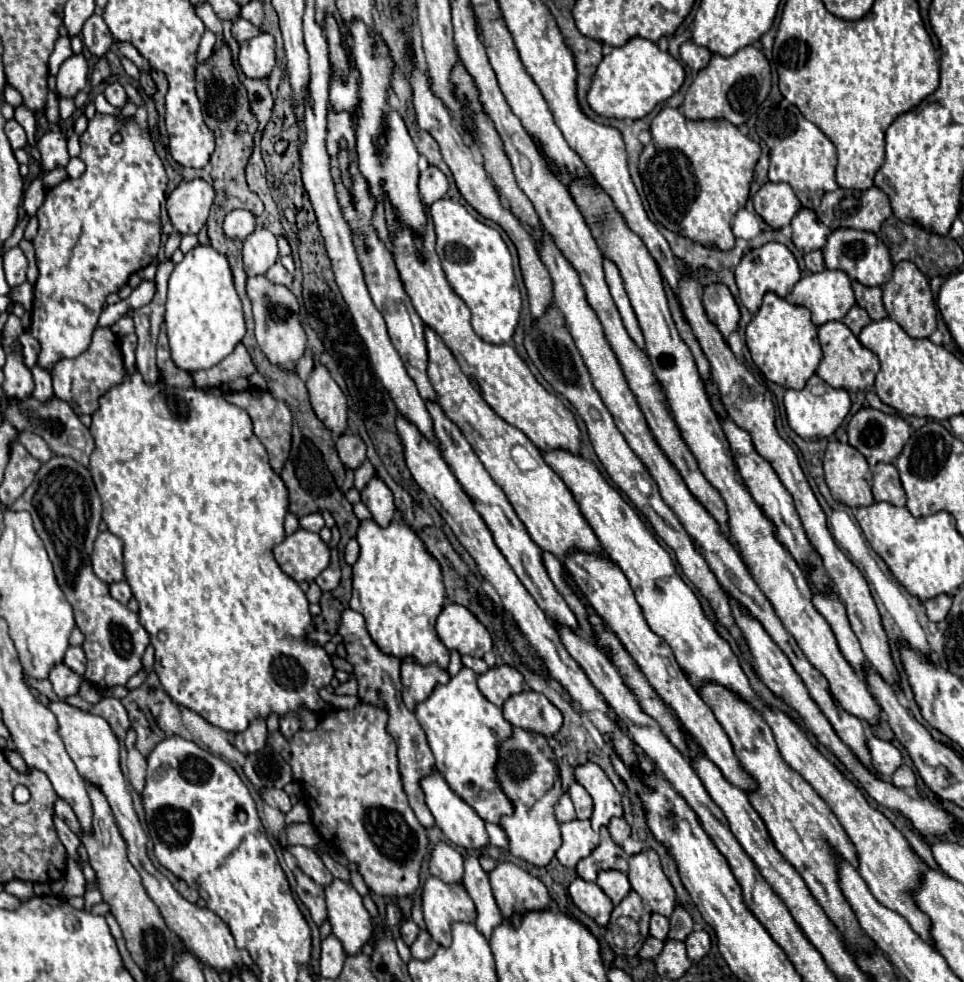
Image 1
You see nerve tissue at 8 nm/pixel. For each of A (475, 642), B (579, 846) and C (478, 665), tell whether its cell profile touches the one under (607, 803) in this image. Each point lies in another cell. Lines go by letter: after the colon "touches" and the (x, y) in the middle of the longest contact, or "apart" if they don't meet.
A: apart
B: touches (592, 827)
C: apart

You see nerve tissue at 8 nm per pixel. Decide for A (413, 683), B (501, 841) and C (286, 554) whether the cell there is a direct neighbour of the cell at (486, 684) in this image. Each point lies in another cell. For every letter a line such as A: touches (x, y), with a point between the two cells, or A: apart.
A: apart
B: apart
C: apart

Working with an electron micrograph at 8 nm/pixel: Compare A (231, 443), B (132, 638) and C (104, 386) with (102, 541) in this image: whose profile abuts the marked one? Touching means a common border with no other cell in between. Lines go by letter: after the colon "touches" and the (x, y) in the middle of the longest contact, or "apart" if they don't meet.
A: touches (122, 551)
B: touches (91, 565)
C: apart

